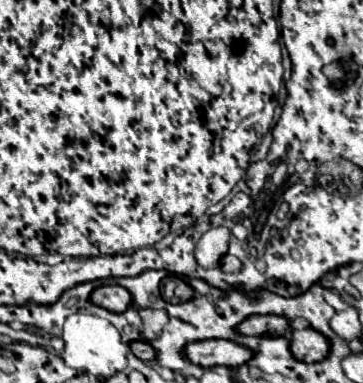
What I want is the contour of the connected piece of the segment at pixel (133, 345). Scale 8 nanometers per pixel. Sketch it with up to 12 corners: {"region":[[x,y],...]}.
{"region":[[131,341],[129,349],[143,361],[155,359],[147,341]]}

